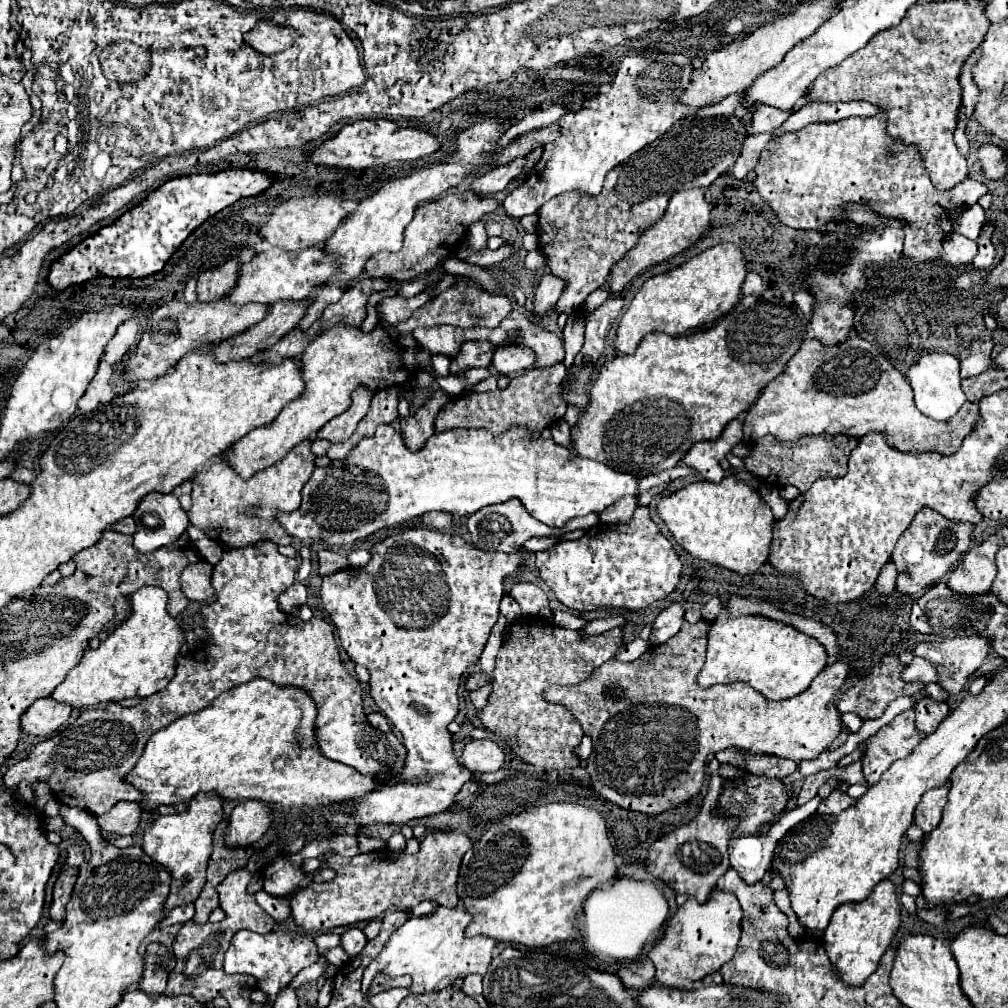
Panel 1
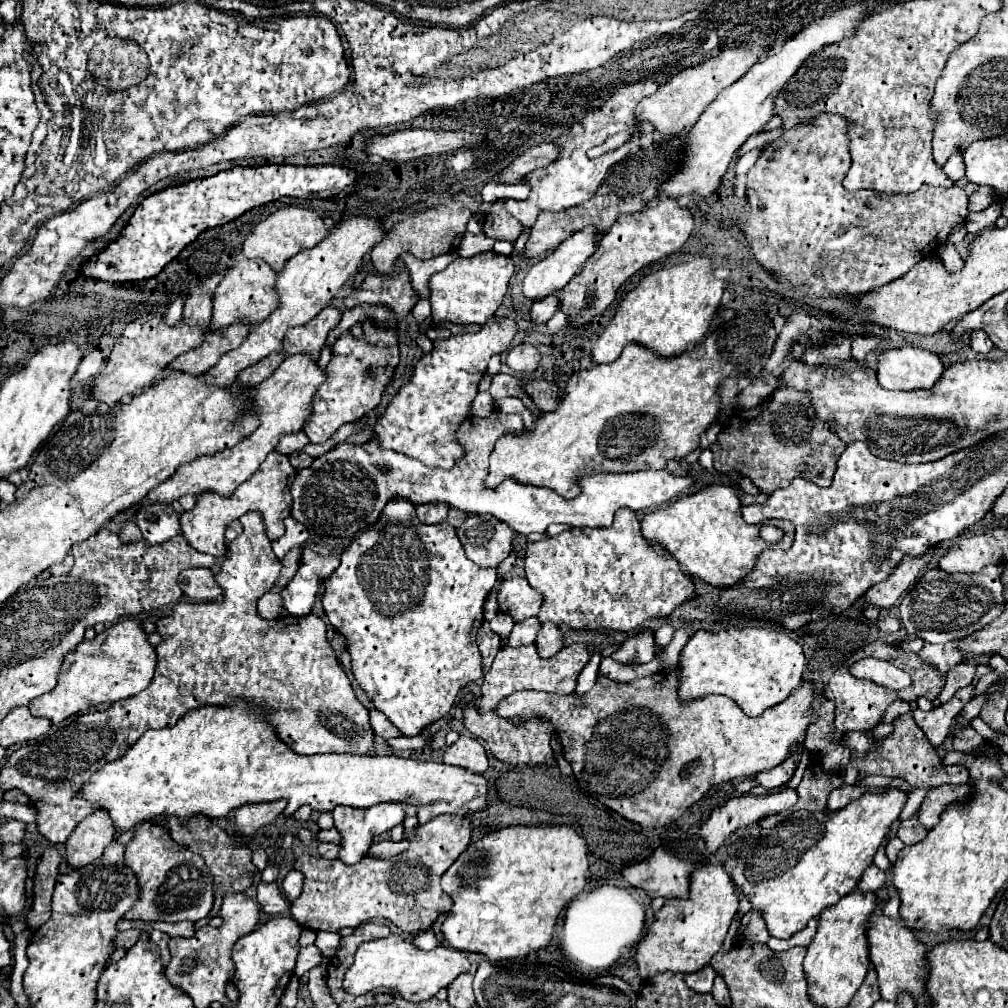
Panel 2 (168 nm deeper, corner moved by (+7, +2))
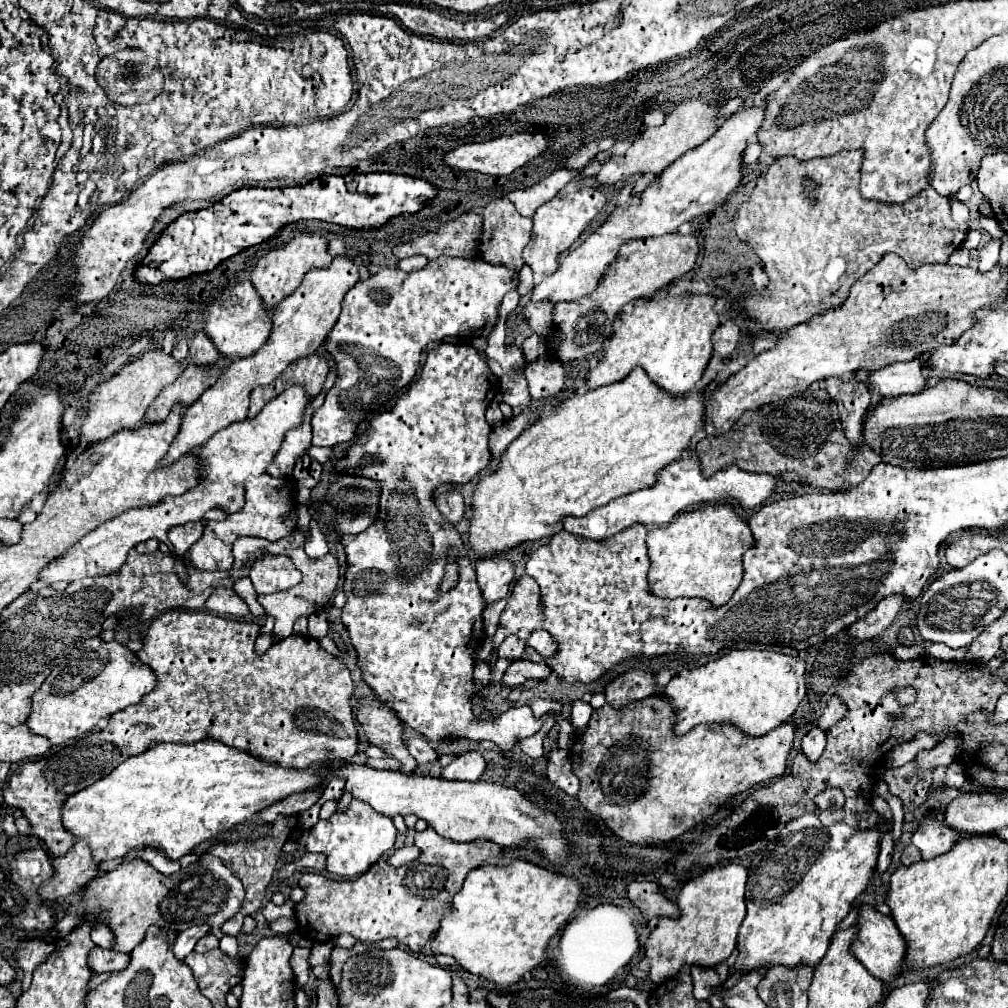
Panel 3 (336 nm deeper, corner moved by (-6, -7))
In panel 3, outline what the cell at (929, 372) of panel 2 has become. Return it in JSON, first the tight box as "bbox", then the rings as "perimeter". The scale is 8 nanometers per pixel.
{"bbox":[868,359,926,397],"perimeter":[[[914,359],[876,369],[870,373],[868,383],[876,387],[882,397],[920,393],[926,387],[926,379],[922,377],[922,361]]]}

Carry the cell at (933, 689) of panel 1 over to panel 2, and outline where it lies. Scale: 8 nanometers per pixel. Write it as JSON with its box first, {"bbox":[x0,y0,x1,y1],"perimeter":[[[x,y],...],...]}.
{"bbox":[937,660,975,704],"perimeter":[[[967,660],[967,662],[957,664],[957,668],[949,670],[947,682],[945,682],[943,690],[939,692],[937,700],[939,700],[941,704],[949,702],[951,696],[953,696],[959,688],[963,688],[963,686],[967,686],[967,684],[973,682],[973,676],[975,676],[975,662],[973,662],[973,660]]]}

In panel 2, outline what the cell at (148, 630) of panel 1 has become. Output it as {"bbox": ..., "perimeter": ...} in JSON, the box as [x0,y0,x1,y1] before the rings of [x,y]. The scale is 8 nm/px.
{"bbox":[29,618,157,724],"perimeter":[[[127,618],[99,632],[91,642],[83,640],[77,644],[77,648],[65,658],[65,668],[61,670],[57,686],[51,692],[31,700],[29,710],[33,716],[45,716],[57,724],[73,714],[91,710],[91,706],[125,700],[143,692],[153,680],[155,668],[157,652],[143,630],[143,622],[139,618]]]}

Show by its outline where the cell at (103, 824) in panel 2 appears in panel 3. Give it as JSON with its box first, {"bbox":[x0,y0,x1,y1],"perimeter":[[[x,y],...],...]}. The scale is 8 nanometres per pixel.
{"bbox":[38,841,98,903],"perimeter":[[[76,841],[66,855],[52,859],[52,865],[52,879],[48,879],[38,891],[40,899],[46,903],[54,903],[60,895],[64,897],[80,891],[98,873],[98,863],[90,857],[90,849],[84,841]]]}

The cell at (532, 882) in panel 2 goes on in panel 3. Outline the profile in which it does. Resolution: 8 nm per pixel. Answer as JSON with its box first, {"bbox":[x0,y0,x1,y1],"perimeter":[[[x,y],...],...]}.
{"bbox":[430,859,580,991],"perimeter":[[[514,859],[506,867],[492,867],[482,865],[468,873],[462,891],[454,895],[452,909],[446,917],[442,917],[436,935],[430,941],[434,955],[454,955],[460,967],[472,975],[480,975],[492,985],[496,991],[508,989],[510,985],[518,983],[524,973],[532,971],[546,959],[548,941],[564,929],[570,915],[578,907],[580,897],[580,883],[566,875],[556,875],[542,867],[536,867],[528,861]]]}

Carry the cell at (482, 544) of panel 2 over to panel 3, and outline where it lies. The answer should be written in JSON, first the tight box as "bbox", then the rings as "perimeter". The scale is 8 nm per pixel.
{"bbox":[476,555,514,605],"perimeter":[[[496,555],[490,559],[476,561],[476,579],[486,605],[504,599],[514,579],[514,565],[504,557]]]}

